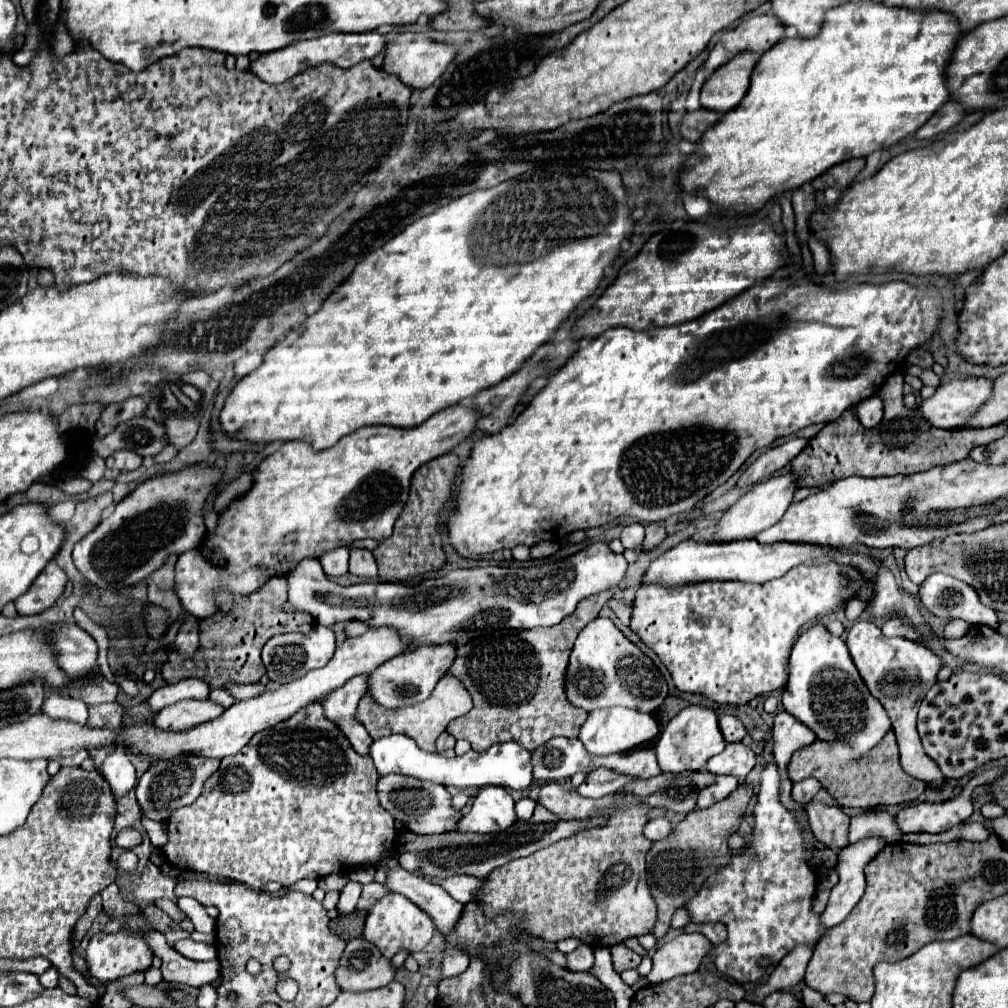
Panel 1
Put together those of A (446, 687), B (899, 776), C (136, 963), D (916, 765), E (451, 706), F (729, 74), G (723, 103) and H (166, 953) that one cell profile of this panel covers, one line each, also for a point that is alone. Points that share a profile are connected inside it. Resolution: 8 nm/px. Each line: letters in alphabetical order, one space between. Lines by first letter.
A E
B
C
D
F G
H

